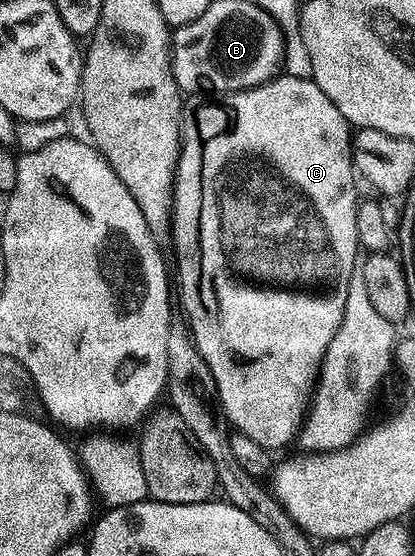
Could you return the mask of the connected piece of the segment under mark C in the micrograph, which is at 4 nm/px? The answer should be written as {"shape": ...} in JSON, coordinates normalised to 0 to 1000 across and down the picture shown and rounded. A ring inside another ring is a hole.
{"shape":[[[687,133],[667,135],[653,144],[643,144],[636,151],[624,151],[617,158],[605,158],[590,165],[554,165],[533,171],[528,176],[482,176],[501,180],[482,180],[465,194],[455,192],[439,210],[439,257],[434,261],[434,290],[424,293],[424,335],[419,340],[419,358],[414,363],[414,437],[424,446],[424,478],[434,486],[434,532],[443,538],[443,561],[448,581],[463,599],[463,606],[472,612],[477,629],[487,637],[487,644],[496,644],[496,658],[506,658],[506,665],[516,673],[516,687],[520,700],[530,710],[530,732],[557,768],[566,775],[593,781],[593,788],[612,788],[612,795],[622,795],[636,806],[648,809],[667,809],[665,806],[684,806],[701,791],[716,790],[718,779],[730,772],[737,761],[737,750],[747,741],[747,728],[757,718],[757,700],[766,691],[771,664],[781,651],[781,638],[795,622],[795,615],[805,608],[805,601],[824,586],[824,579],[834,574],[829,567],[829,552],[834,550],[834,529],[839,516],[848,505],[848,489],[863,478],[863,460],[858,468],[858,453],[870,451],[867,430],[863,428],[863,406],[858,405],[858,369],[863,365],[863,351],[858,353],[858,324],[860,311],[853,308],[848,291],[848,245],[843,243],[843,225],[829,207],[814,198],[814,191],[805,191],[805,183],[795,183],[795,176],[786,176],[786,169],[776,169],[776,162],[761,153],[759,144],[740,144],[737,140],[708,140]]]}

